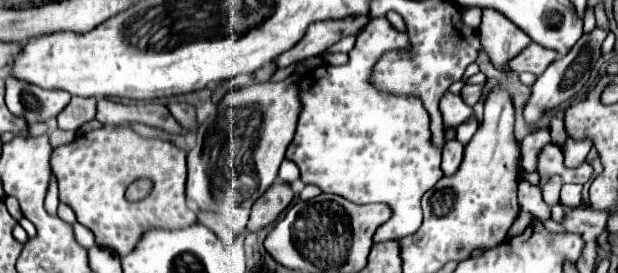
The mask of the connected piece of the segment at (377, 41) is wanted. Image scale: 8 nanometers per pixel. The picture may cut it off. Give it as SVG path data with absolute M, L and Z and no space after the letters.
M372 18L356 36L356 44L350 50L350 62L346 66L326 64L326 76L316 68L305 72L298 82L302 110L298 116L296 136L286 152L286 158L300 168L304 184L316 184L322 192L338 194L354 204L382 202L392 208L392 218L379 226L374 234L375 243L412 236L422 224L420 200L424 192L442 178L440 150L430 144L430 118L422 100L412 94L388 94L372 84L372 70L378 60L390 50L408 48L408 44L408 36L398 32L386 18Z

